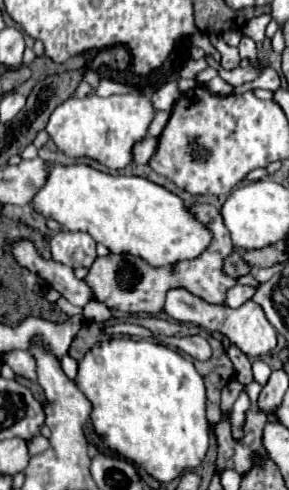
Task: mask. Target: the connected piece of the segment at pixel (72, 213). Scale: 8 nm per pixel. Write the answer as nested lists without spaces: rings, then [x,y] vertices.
[[[51,164],[47,184],[37,192],[33,206],[45,218],[57,220],[67,230],[87,232],[113,254],[125,252],[139,256],[155,268],[193,260],[213,240],[213,232],[171,190],[147,178],[105,174],[85,164]]]

